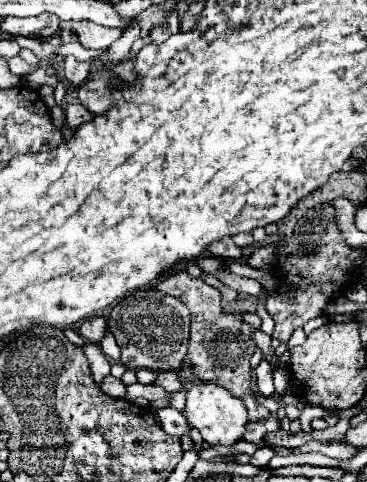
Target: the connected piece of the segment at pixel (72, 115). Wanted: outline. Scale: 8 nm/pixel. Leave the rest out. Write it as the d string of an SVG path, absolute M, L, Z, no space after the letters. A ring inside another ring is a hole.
M68 103L63 106L65 110L66 123L69 124L69 128L79 128L79 124L88 122L94 118L94 116L79 103ZM79 115L83 120L79 120Z

